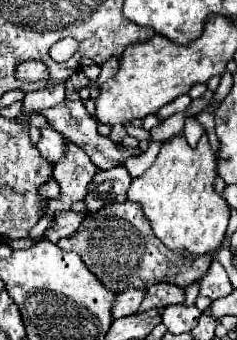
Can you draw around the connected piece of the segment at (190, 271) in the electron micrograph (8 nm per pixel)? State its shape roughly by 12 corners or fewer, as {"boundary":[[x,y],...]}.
{"boundary":[[132,201],[60,239],[110,291],[188,287],[210,253],[176,259]]}

